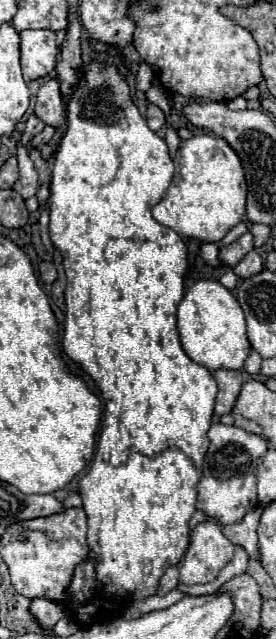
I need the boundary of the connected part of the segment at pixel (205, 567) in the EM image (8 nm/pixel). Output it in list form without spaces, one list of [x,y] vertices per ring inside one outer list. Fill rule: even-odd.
[[[214,520],[200,522],[190,534],[190,546],[180,562],[182,584],[212,582],[218,572],[232,560],[234,544],[224,536]]]

